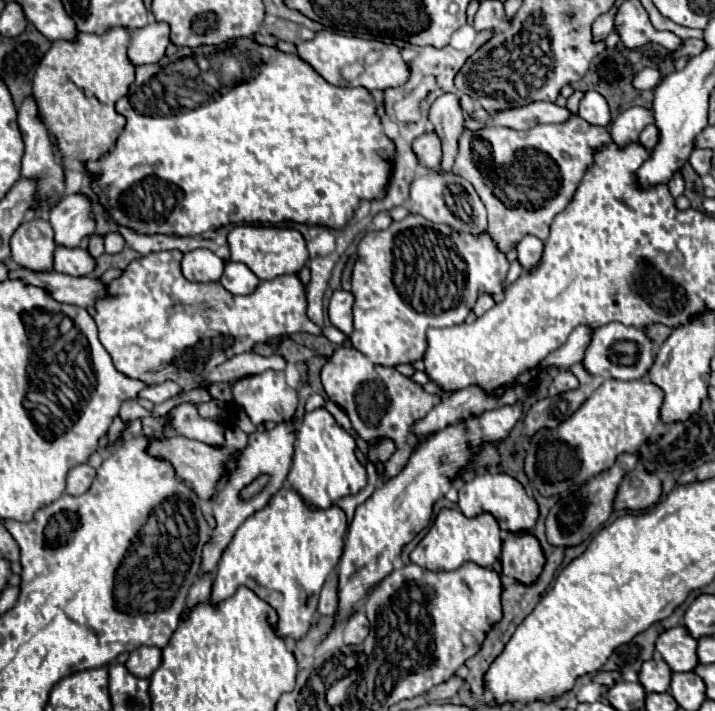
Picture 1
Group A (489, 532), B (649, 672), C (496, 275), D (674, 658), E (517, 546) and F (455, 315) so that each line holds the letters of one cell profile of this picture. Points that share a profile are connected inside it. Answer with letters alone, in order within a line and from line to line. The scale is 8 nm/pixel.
A
B
C F
D
E

